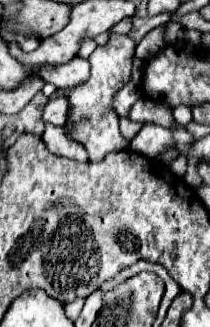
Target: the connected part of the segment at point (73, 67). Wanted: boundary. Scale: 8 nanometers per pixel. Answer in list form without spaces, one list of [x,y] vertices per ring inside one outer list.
[[[75,56],[71,62],[63,64],[63,66],[43,66],[43,78],[47,82],[57,84],[57,88],[65,88],[65,86],[77,86],[79,82],[83,82],[87,78],[89,72],[89,60]]]

